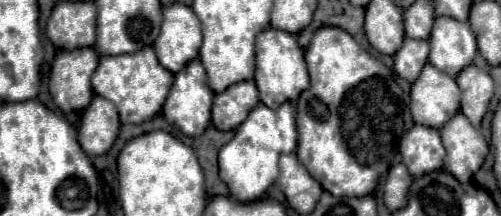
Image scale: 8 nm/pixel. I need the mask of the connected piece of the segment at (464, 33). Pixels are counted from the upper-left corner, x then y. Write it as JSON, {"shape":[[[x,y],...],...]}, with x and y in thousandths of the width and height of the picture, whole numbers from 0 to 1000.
{"shape":[[[870,79],[854,190],[854,282],[898,356],[910,356],[930,301],[942,292],[950,255],[950,181],[930,97]]]}

